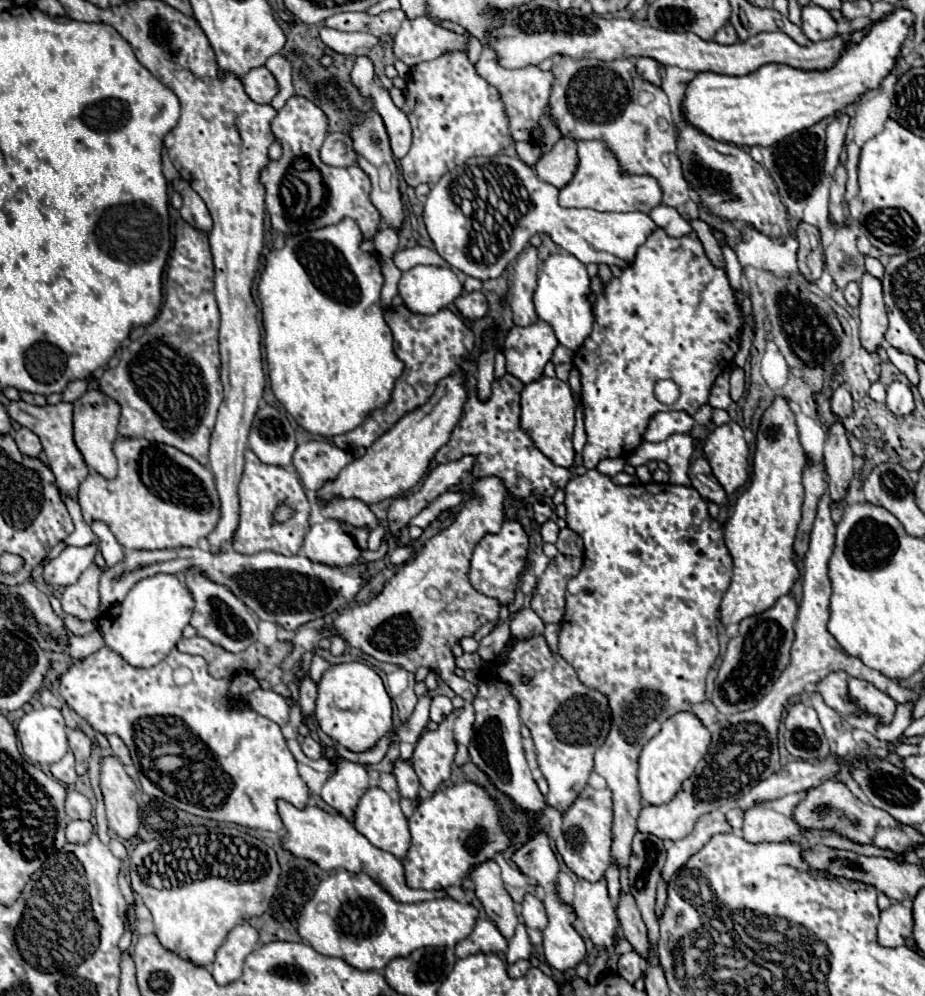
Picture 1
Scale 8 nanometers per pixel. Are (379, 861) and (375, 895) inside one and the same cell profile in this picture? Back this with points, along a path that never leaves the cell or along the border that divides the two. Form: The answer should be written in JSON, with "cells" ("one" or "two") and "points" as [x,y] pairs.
{"cells":"two","points":[[330,873],[340,869],[346,869],[350,873],[364,872],[372,877],[372,879],[375,879],[400,903],[421,903],[422,901],[430,900]]}

